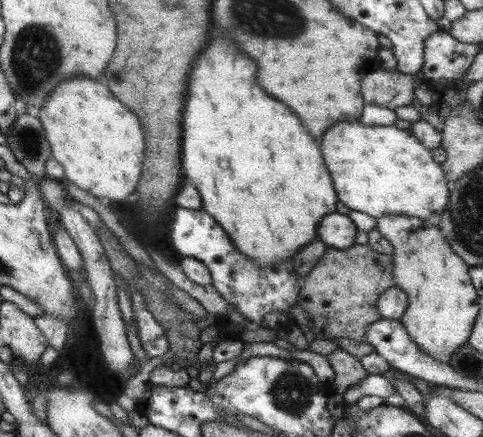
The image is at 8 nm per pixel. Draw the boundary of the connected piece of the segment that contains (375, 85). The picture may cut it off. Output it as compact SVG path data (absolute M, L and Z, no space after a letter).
M380 66L372 69L370 72L366 72L364 78L360 78L360 87L362 87L364 105L374 104L393 110L396 107L410 104L413 97L412 77L402 75L396 69L386 71Z

